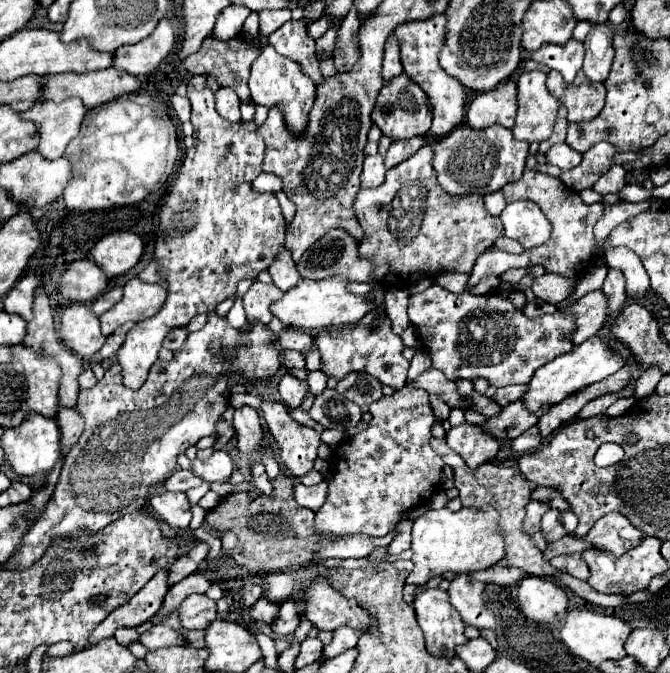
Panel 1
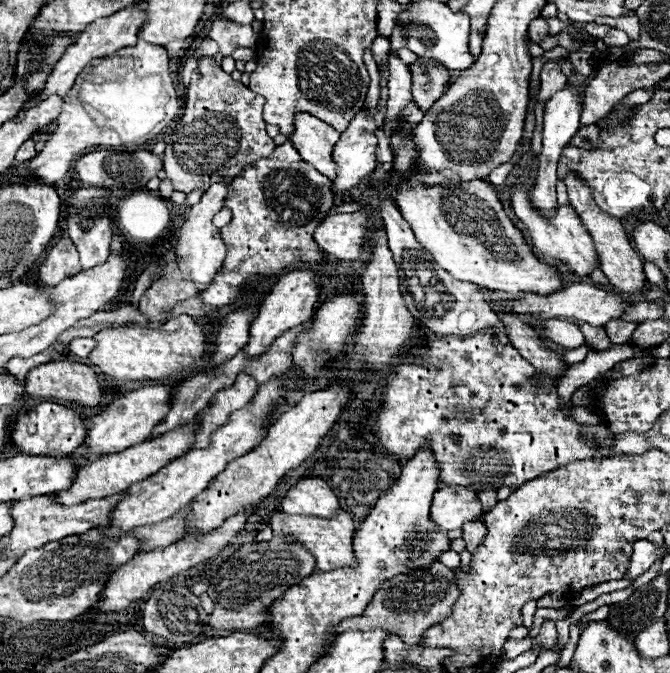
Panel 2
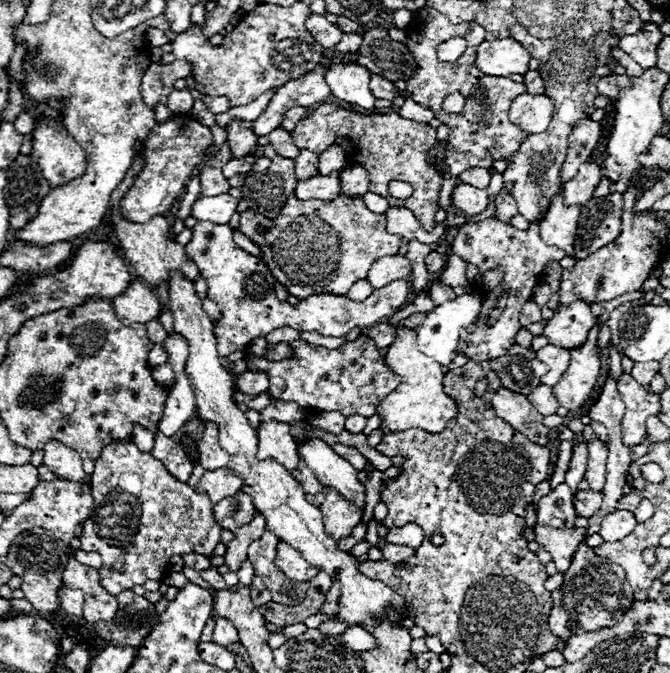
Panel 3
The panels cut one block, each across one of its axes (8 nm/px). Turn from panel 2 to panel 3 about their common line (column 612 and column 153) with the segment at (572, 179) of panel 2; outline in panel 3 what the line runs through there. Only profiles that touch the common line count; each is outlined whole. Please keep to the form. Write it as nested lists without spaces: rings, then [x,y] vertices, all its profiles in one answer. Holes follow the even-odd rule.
[[[140,148],[140,154],[138,158],[134,160],[134,166],[130,168],[130,174],[126,174],[122,186],[118,186],[118,190],[114,192],[114,196],[110,198],[110,204],[112,204],[112,224],[114,224],[114,230],[116,230],[116,236],[124,248],[124,254],[126,258],[130,260],[130,264],[136,268],[138,276],[144,278],[148,284],[152,286],[158,286],[162,282],[168,282],[170,278],[170,270],[180,270],[190,282],[196,282],[200,278],[200,272],[198,268],[194,266],[194,262],[186,260],[186,252],[184,252],[184,246],[182,244],[176,244],[172,234],[170,234],[170,224],[166,222],[164,216],[158,216],[158,218],[150,218],[150,222],[144,222],[144,224],[134,224],[134,222],[126,222],[122,216],[120,216],[120,198],[122,194],[126,194],[126,190],[132,186],[134,182],[134,176],[138,174],[138,170],[142,168],[142,148]]]

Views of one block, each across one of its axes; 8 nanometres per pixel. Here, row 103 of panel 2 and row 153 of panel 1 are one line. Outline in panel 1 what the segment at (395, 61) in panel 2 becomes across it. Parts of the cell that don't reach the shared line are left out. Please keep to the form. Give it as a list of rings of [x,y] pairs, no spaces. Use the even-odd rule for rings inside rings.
[[[416,136],[416,138],[410,138],[410,140],[396,140],[396,142],[392,142],[390,148],[388,148],[388,154],[384,156],[386,168],[394,168],[396,164],[404,162],[404,160],[410,158],[422,144],[424,144],[424,138],[422,138],[422,136]]]

